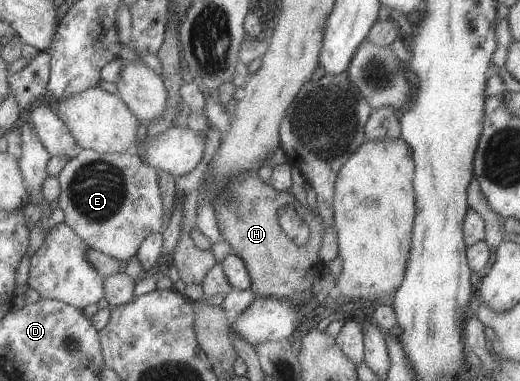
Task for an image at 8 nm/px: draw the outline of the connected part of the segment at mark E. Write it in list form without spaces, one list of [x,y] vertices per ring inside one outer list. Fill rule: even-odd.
[[[79,149],[76,156],[73,159],[69,159],[56,176],[58,183],[60,184],[60,193],[56,201],[58,207],[64,212],[64,223],[77,233],[77,236],[85,242],[89,249],[95,249],[96,251],[102,252],[103,254],[116,258],[118,261],[122,262],[126,262],[128,258],[131,258],[136,253],[141,241],[145,240],[147,236],[161,232],[164,223],[164,212],[162,209],[162,200],[160,197],[156,170],[151,166],[146,165],[140,159],[141,158],[131,151],[125,153],[97,153],[90,149]]]

